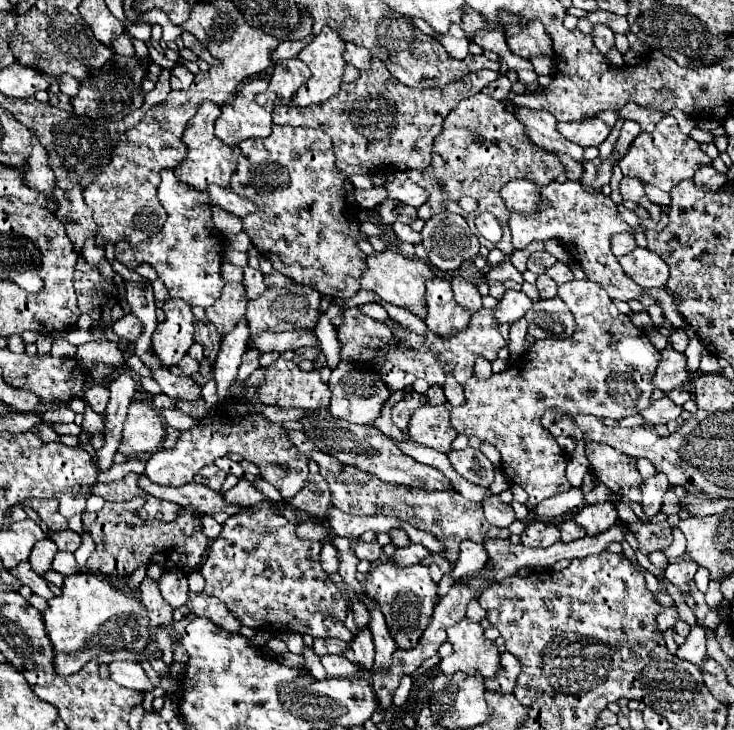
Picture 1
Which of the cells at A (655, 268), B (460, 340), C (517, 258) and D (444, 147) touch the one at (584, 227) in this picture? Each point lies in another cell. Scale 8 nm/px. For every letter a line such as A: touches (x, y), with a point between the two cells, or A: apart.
A: touches (628, 276)
B: apart
C: touches (528, 244)
D: touches (509, 232)

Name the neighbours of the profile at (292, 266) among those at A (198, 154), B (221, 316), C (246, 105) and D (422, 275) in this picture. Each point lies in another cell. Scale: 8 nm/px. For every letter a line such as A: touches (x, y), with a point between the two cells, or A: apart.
A: touches (236, 165)
B: apart
C: touches (257, 137)
D: touches (362, 272)

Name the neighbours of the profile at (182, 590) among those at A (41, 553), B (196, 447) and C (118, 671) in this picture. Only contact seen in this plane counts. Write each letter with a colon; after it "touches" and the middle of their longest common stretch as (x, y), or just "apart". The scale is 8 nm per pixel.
A: apart
B: apart
C: apart

